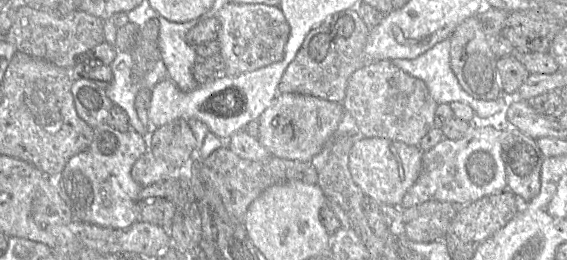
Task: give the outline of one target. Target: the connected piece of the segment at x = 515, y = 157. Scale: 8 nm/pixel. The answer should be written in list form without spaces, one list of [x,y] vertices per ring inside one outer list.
[[[511,126],[501,131],[501,157],[506,170],[507,189],[528,203],[540,192],[545,157],[536,139]]]

